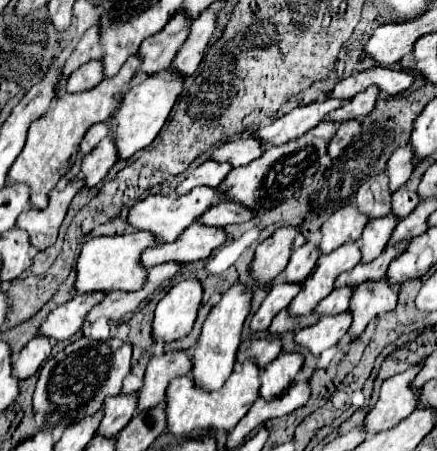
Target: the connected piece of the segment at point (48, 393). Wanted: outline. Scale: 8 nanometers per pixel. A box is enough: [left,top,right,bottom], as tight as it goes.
[34,338,132,426]

